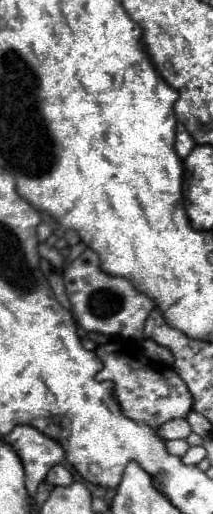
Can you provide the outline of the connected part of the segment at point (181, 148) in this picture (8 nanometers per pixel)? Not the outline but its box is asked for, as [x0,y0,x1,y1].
[175,131,195,159]

